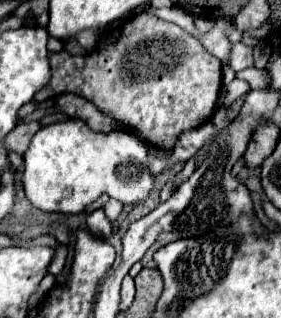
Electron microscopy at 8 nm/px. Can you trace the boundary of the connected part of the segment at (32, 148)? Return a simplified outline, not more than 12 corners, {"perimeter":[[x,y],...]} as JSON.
{"perimeter":[[80,118],[44,126],[24,152],[26,198],[80,214],[152,190],[148,144]]}

